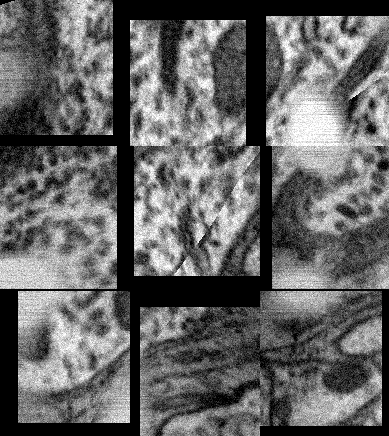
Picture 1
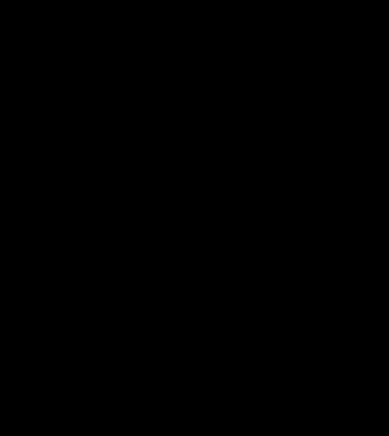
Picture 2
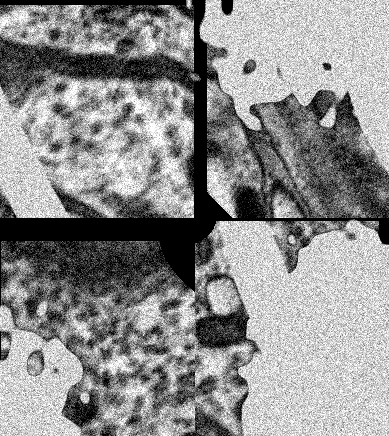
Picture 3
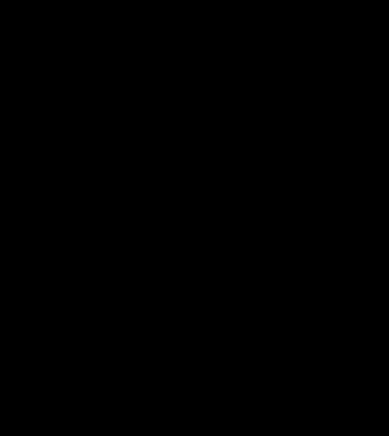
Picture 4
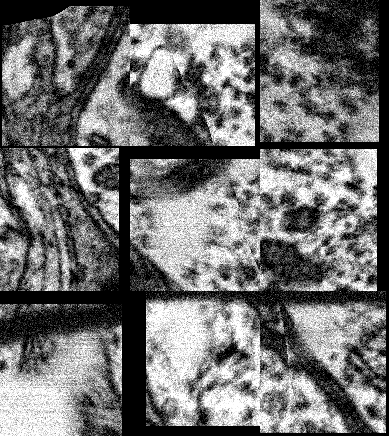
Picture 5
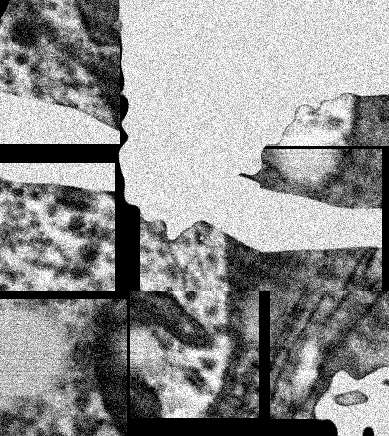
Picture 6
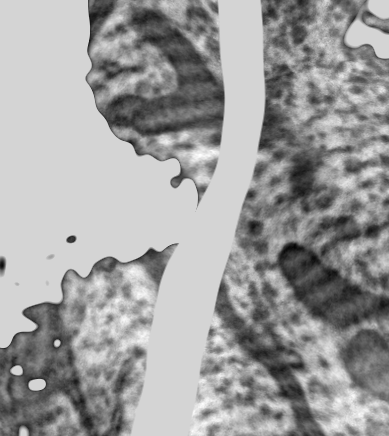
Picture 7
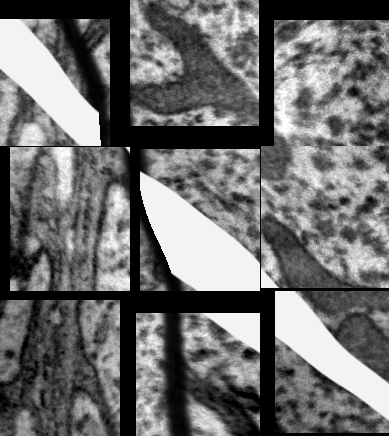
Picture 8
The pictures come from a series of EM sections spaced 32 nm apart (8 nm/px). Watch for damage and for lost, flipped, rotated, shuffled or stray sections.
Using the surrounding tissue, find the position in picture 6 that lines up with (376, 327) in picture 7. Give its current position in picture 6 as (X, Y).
(85, 41)

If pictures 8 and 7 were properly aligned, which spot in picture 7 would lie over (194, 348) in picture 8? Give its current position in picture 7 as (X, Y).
(254, 312)

